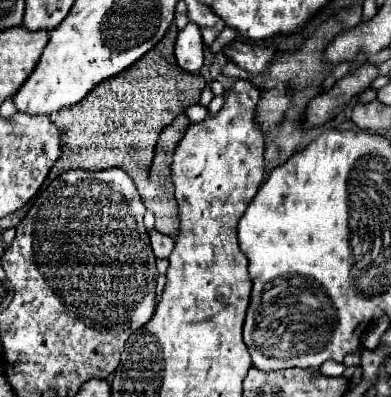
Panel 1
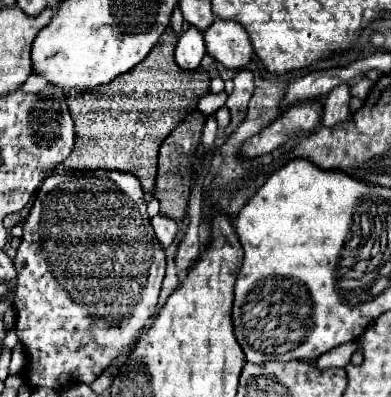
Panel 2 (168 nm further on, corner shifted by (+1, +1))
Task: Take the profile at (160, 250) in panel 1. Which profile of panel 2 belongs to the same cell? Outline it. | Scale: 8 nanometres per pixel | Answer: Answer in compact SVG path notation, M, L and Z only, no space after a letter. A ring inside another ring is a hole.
M156 214L152 218L152 226L154 226L154 232L156 232L160 244L164 248L168 248L172 244L172 240L174 240L176 232L178 232L178 224L174 220L168 220L164 214Z

